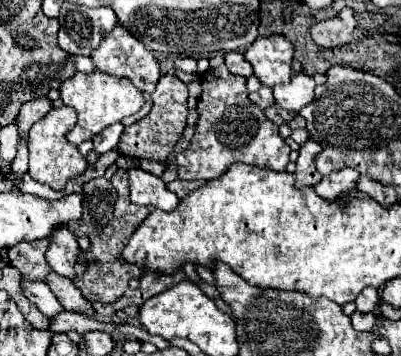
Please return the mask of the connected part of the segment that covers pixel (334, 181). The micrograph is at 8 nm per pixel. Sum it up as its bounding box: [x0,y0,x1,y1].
[314,167,358,201]

